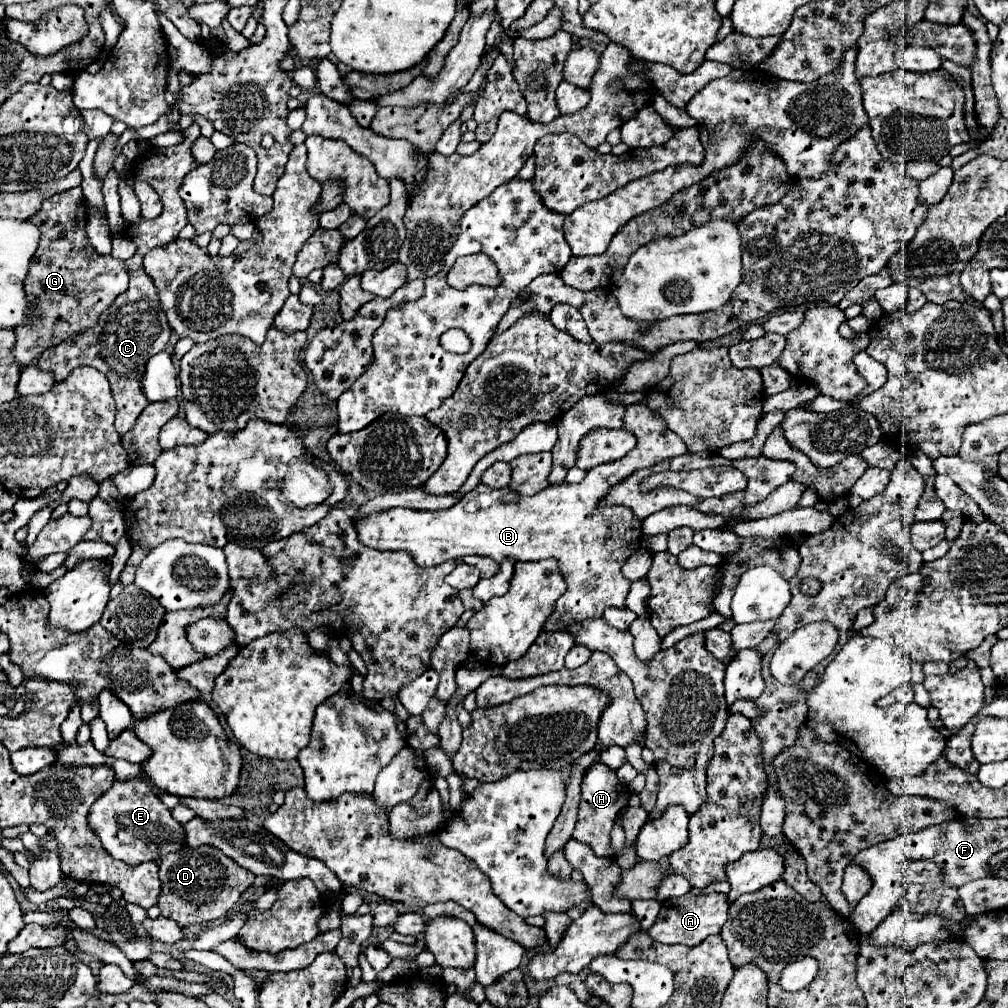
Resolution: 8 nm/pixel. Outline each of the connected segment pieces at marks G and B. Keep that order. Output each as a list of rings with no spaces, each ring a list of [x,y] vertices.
[[[71,188],[65,192],[53,194],[43,202],[41,210],[29,218],[29,222],[39,228],[41,240],[35,256],[31,258],[29,272],[23,282],[25,298],[27,298],[27,312],[25,312],[27,324],[21,324],[15,328],[17,340],[13,346],[13,358],[21,368],[33,364],[37,356],[41,356],[41,352],[47,350],[49,346],[59,344],[71,336],[77,336],[81,334],[81,330],[97,324],[97,318],[101,316],[101,312],[115,300],[115,296],[125,292],[125,286],[129,284],[127,268],[121,260],[113,260],[111,256],[101,256],[93,252],[93,246],[85,236],[85,224],[87,224],[85,218],[87,218],[87,206],[85,206],[81,188]]]
[[[641,404],[627,406],[623,428],[635,432],[637,446],[617,462],[591,468],[579,484],[553,484],[533,496],[521,496],[509,486],[489,488],[479,484],[447,510],[389,508],[355,518],[357,540],[381,552],[403,550],[423,568],[447,560],[457,562],[469,554],[487,556],[495,562],[507,558],[517,562],[555,558],[567,580],[567,592],[555,602],[551,616],[543,622],[541,634],[557,632],[573,622],[579,624],[601,618],[605,608],[623,610],[631,582],[623,576],[621,568],[641,546],[641,520],[635,518],[627,506],[601,506],[601,500],[615,484],[633,472],[687,452],[685,442],[669,432],[665,422],[657,420],[657,416]]]

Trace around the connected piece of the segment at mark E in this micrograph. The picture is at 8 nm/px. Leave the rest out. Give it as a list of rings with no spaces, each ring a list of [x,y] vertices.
[[[133,778],[127,782],[115,782],[91,808],[89,824],[93,832],[101,838],[107,852],[113,858],[127,864],[141,864],[147,860],[159,860],[169,852],[177,852],[185,844],[183,828],[173,820],[171,812],[163,806],[153,788],[141,780]]]

